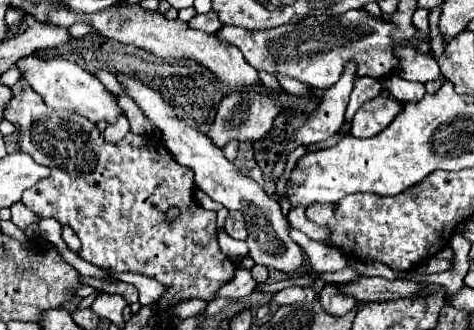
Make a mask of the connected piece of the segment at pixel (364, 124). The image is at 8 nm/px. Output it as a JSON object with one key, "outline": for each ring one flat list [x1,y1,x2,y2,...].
{"outline":[[378,95,370,101,366,101,354,115,352,119,352,135,354,137,370,137,376,135,380,131,384,131,394,117,398,115,398,111,404,109,402,101,396,101,392,97,384,97]]}

